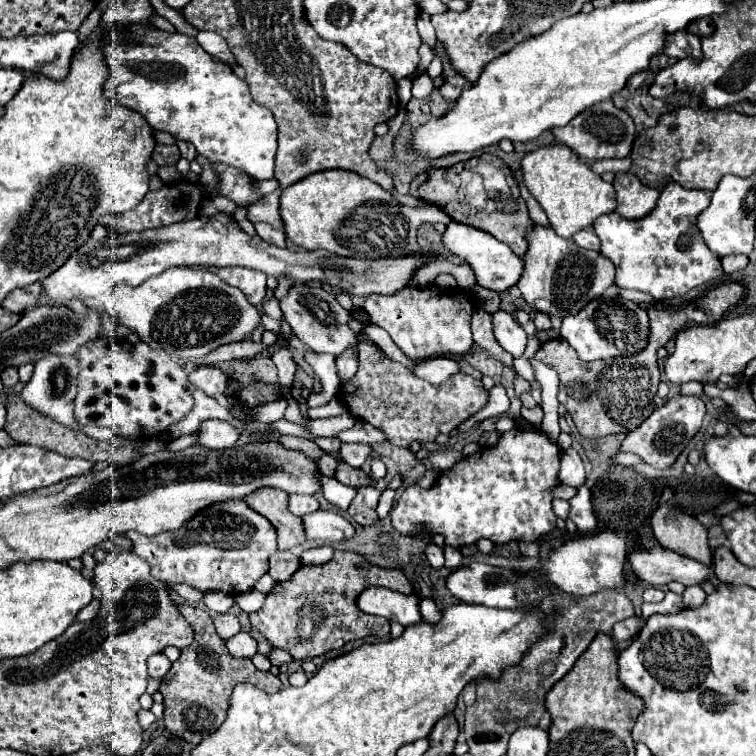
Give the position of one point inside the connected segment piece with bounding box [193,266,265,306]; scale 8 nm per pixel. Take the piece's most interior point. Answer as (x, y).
(251, 282)

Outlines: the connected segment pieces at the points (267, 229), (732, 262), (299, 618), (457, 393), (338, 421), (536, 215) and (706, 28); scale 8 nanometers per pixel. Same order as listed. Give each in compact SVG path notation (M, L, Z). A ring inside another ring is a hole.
M255 224L255 230L257 230L259 238L263 238L265 242L279 246L279 248L285 248L285 232L283 230L277 230L269 224Z
M739 254L739 256L723 256L721 262L723 262L723 270L725 270L727 274L733 274L733 272L743 270L749 260L747 260L747 256Z
M335 552L323 566L301 566L287 582L279 582L267 594L263 608L249 614L251 626L259 630L273 648L287 650L295 662L313 660L331 650L343 648L347 642L365 636L389 638L389 620L369 616L357 610L357 596L371 586L385 586L389 590L413 592L405 574L397 568L381 568L357 554Z
M369 340L359 344L359 370L351 382L341 384L339 398L349 406L349 410L381 432L387 434L389 442L401 448L409 448L413 442L429 444L435 442L439 434L449 434L461 422L469 420L481 408L487 406L489 392L483 388L481 380L459 372L451 376L445 384L433 386L411 374L403 364L389 360Z
M345 412L341 416L327 418L327 420L311 420L309 422L309 430L315 436L337 436L339 432L353 428L355 422L357 422L357 418L351 416L351 412Z
M517 176L517 182L519 182L519 186L521 186L521 194L523 194L523 198L525 198L525 202L527 202L527 206L529 206L529 216L531 216L531 220L537 224L537 226L543 226L543 228L549 228L549 220L547 220L547 216L545 216L545 212L543 212L543 208L537 204L537 200L533 200L533 196L525 190L525 186L523 186L523 180Z
M697 20L695 24L691 24L691 28L687 28L691 34L699 36L699 38L707 38L715 32L715 24L711 24L709 20ZM703 22L703 24L701 24Z

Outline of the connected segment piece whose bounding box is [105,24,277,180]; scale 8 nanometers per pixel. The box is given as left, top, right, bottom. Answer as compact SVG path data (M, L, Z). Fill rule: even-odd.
M129 24L127 26L139 40L139 46L113 42L105 48L107 64L111 76L105 84L105 94L135 112L139 112L153 130L169 132L175 140L191 142L201 156L211 162L231 164L257 180L269 180L275 174L275 152L277 152L277 124L273 114L259 106L249 92L249 84L235 76L233 70L215 62L191 36L169 34L149 24Z

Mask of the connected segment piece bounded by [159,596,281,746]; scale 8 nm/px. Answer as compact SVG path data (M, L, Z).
M173 596L175 604L179 606L179 612L183 618L191 624L195 638L191 646L181 650L181 656L177 662L173 662L171 672L161 680L159 692L163 694L163 722L165 728L177 736L187 740L189 744L197 746L207 738L211 732L219 728L219 724L225 722L227 718L227 708L229 708L229 698L233 694L233 688L241 682L253 684L259 690L267 694L275 694L281 690L281 680L273 676L271 672L259 672L249 658L235 658L227 652L225 640L219 638L213 626L213 618L199 606L191 606L187 602L177 602Z

